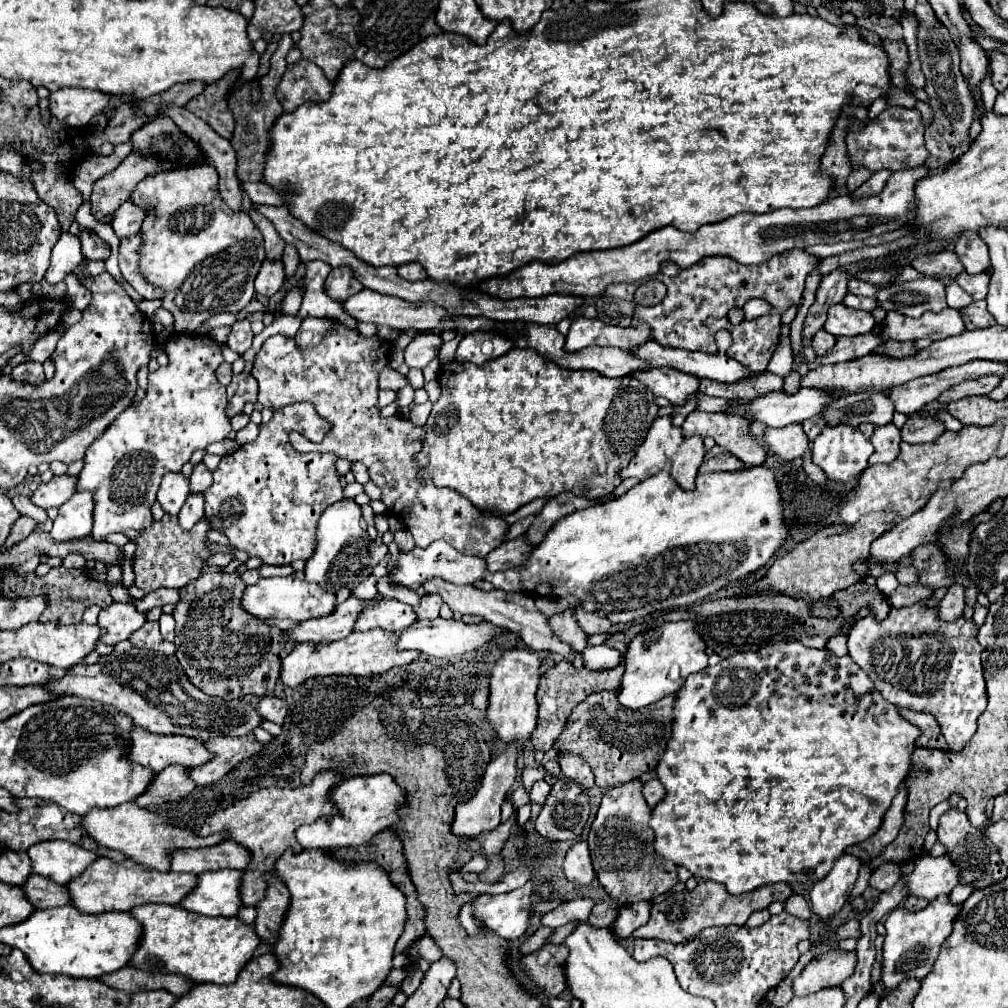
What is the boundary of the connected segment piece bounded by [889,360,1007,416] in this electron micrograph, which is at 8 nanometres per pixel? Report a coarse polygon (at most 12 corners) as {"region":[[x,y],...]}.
{"region":[[971,360],[889,392],[901,414],[913,414],[951,386],[1007,372],[1005,362]]}

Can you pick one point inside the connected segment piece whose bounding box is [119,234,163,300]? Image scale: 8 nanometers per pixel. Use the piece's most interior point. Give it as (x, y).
(129, 248)

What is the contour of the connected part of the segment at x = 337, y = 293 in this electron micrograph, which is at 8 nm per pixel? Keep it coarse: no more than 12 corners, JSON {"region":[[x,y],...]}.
{"region":[[351,266],[329,272],[325,286],[333,300],[343,302],[363,290]]}

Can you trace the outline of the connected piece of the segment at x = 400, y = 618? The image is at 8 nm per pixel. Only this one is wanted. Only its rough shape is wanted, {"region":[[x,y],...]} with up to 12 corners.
{"region":[[381,598],[365,608],[355,632],[401,632],[417,620],[411,606]]}

